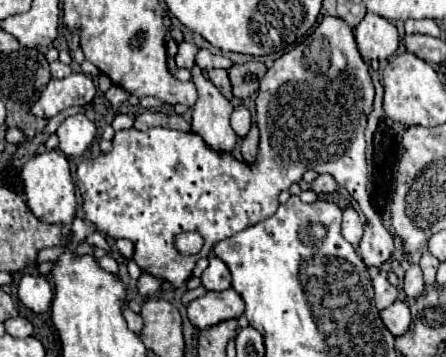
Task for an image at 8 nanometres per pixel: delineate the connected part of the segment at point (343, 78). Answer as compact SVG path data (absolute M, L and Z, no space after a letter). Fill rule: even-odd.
M324 16L316 30L294 50L286 52L274 60L266 76L260 82L256 98L256 122L260 130L260 148L256 166L238 164L230 154L214 154L198 134L178 132L170 128L150 128L148 132L140 130L120 130L114 136L114 148L110 152L100 152L98 158L86 158L78 164L78 188L82 194L82 208L86 218L94 222L102 232L112 238L128 238L134 242L134 260L142 268L160 280L170 282L172 286L182 286L190 276L200 258L206 258L212 246L224 238L230 238L242 232L248 226L254 226L266 220L278 208L278 194L288 190L294 182L302 180L306 170L318 174L332 174L336 182L346 188L354 200L360 204L366 216L364 236L358 244L358 254L368 268L380 268L394 252L392 234L382 226L380 214L372 208L366 192L368 172L366 172L366 118L372 110L374 86L368 74L368 66L362 60L352 26L338 16ZM182 232L198 232L204 238L204 246L198 254L186 256L180 254L174 240Z

